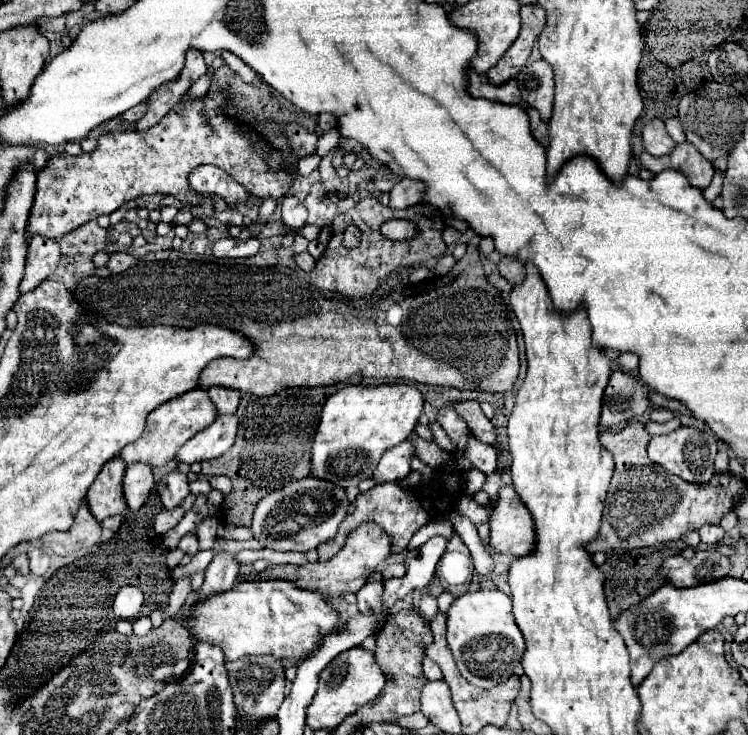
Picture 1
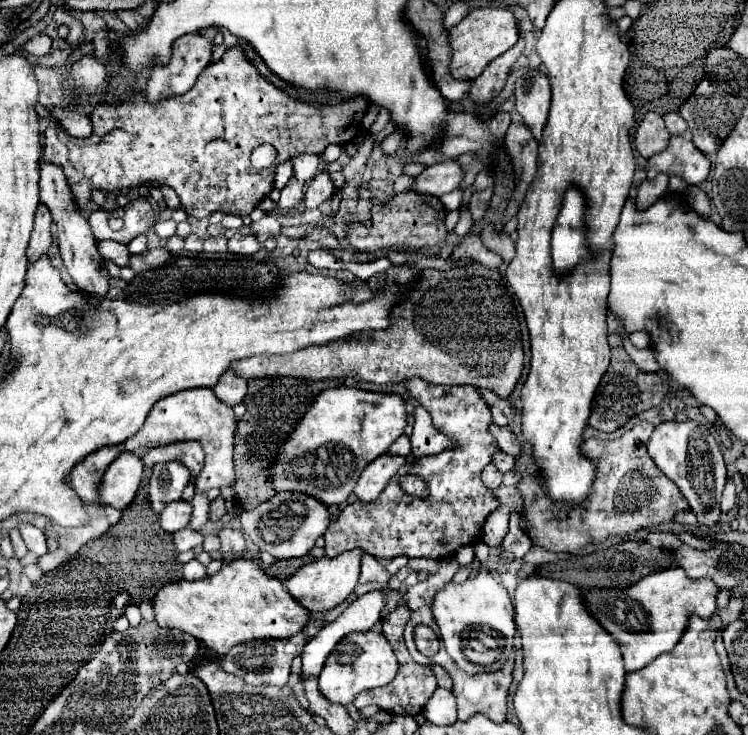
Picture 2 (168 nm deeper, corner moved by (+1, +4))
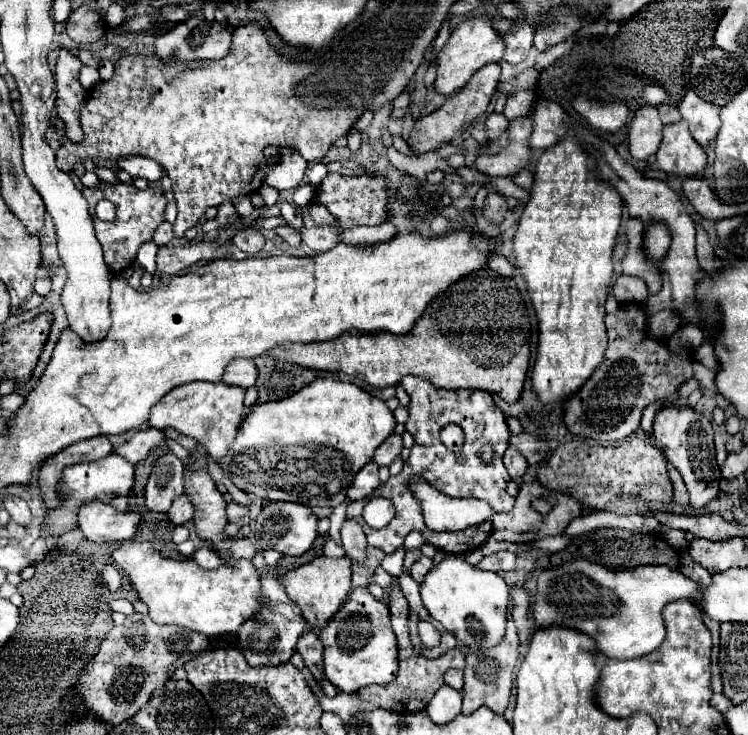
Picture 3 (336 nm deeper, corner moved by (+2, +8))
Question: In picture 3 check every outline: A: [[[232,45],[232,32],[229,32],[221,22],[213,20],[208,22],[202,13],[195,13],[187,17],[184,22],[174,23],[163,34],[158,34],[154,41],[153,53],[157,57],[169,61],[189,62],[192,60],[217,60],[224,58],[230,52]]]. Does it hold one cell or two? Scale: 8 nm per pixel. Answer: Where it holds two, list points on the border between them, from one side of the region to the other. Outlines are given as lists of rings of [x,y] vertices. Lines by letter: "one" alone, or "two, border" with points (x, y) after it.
A: one

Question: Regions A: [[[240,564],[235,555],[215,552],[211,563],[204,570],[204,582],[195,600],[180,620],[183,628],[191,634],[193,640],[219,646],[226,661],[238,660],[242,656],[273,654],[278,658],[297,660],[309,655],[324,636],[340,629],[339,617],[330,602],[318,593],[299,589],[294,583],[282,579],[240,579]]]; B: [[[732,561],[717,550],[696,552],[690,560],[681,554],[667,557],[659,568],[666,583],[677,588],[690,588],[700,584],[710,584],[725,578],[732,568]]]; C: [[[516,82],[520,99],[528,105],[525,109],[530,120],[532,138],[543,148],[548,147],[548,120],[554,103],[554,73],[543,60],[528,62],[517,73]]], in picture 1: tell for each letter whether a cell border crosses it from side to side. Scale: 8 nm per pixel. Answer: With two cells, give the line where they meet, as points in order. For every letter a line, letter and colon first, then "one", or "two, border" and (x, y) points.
A: two, border (239, 578), (226, 591), (212, 593), (209, 596), (198, 599)
B: one
C: two, border (528, 107), (534, 108), (538, 112), (539, 118), (547, 123)

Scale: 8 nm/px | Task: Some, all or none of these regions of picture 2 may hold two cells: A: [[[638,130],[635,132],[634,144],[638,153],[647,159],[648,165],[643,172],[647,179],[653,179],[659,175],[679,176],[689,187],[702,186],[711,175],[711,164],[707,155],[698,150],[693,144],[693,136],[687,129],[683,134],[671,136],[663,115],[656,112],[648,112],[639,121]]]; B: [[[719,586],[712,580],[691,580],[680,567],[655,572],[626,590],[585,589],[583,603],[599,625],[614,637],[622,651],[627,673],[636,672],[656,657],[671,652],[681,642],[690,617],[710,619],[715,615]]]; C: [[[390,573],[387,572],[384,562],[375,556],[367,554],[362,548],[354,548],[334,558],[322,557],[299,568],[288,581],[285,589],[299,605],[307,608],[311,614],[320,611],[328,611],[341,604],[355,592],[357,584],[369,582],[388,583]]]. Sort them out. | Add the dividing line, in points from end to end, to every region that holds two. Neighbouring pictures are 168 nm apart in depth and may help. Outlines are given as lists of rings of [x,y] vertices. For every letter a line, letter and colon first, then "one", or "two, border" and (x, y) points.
A: two, border (671, 136), (666, 147), (647, 159)
B: one
C: two, border (363, 551), (358, 576), (359, 583)

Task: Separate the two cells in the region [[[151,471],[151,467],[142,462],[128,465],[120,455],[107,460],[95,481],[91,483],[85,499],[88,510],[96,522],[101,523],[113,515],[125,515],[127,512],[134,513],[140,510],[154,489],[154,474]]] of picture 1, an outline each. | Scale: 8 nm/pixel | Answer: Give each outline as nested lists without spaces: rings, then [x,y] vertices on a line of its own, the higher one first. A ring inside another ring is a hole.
[[[120,455],[107,460],[99,475],[91,483],[86,495],[86,504],[92,517],[101,523],[113,515],[125,515],[127,506],[123,496],[123,476],[128,466]]]
[[[142,462],[126,466],[122,487],[127,512],[140,510],[154,489],[154,474],[151,471],[151,467]]]

